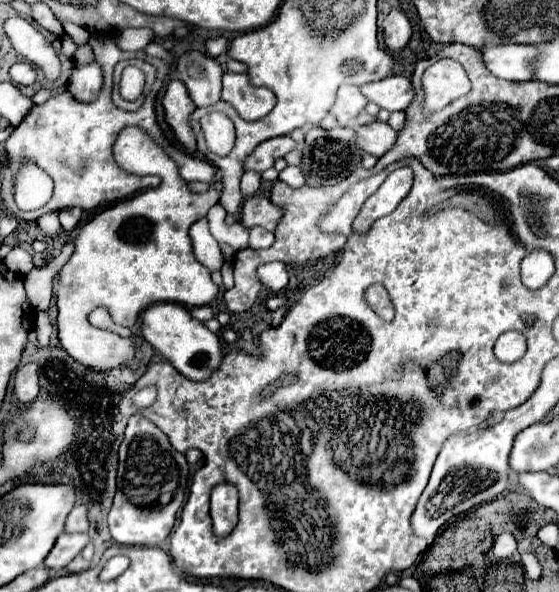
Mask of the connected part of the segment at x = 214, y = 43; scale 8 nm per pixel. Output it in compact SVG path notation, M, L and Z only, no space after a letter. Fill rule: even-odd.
M225 37L205 39L205 49L207 49L207 55L211 55L211 57L219 57L221 53L227 51L227 39L225 39Z

